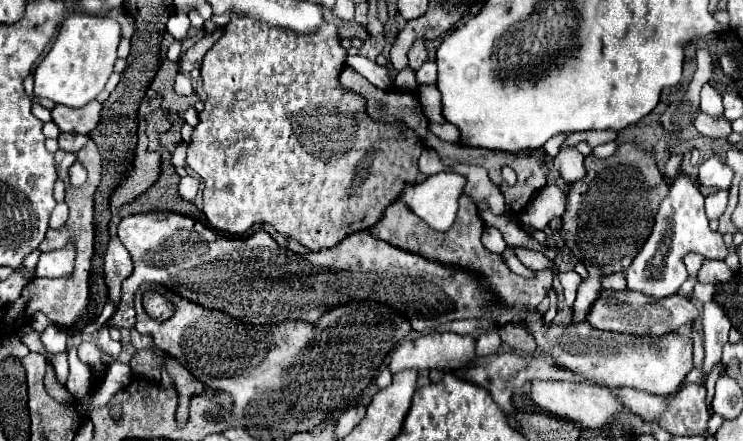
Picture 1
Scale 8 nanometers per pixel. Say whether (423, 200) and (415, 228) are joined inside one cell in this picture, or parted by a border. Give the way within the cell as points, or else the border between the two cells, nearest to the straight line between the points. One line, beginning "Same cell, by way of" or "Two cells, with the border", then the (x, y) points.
Two cells, with the border (398, 200), (402, 201), (415, 215), (418, 215), (425, 221), (431, 229), (445, 232), (455, 222), (458, 200), (463, 194)

